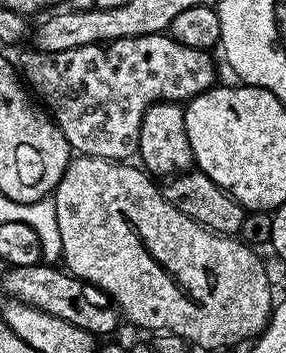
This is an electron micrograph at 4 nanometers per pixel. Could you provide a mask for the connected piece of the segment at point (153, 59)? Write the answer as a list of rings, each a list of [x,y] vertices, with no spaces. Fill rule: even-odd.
[[[158,34],[155,36],[137,36],[136,38],[119,38],[118,40],[108,41],[106,44],[92,44],[91,46],[79,46],[75,50],[63,50],[62,52],[38,52],[28,50],[21,56],[19,72],[23,77],[24,83],[31,89],[32,95],[47,109],[53,118],[57,129],[64,134],[69,143],[70,149],[74,153],[82,156],[94,156],[104,160],[115,160],[118,162],[128,161],[137,156],[139,146],[139,130],[143,122],[143,114],[153,104],[158,104],[160,100],[176,100],[178,102],[188,102],[198,96],[199,93],[207,91],[218,83],[217,68],[213,65],[212,55],[198,48],[183,46],[179,41],[173,39],[168,34]]]

